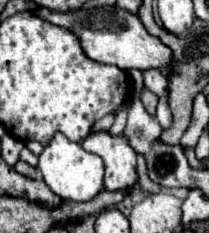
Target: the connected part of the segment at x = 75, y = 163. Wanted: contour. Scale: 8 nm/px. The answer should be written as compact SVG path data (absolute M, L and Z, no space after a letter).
M55 133L53 139L43 147L37 169L41 171L43 181L53 189L53 193L67 201L89 201L103 189L101 157L85 151L79 143L69 141L63 133Z

